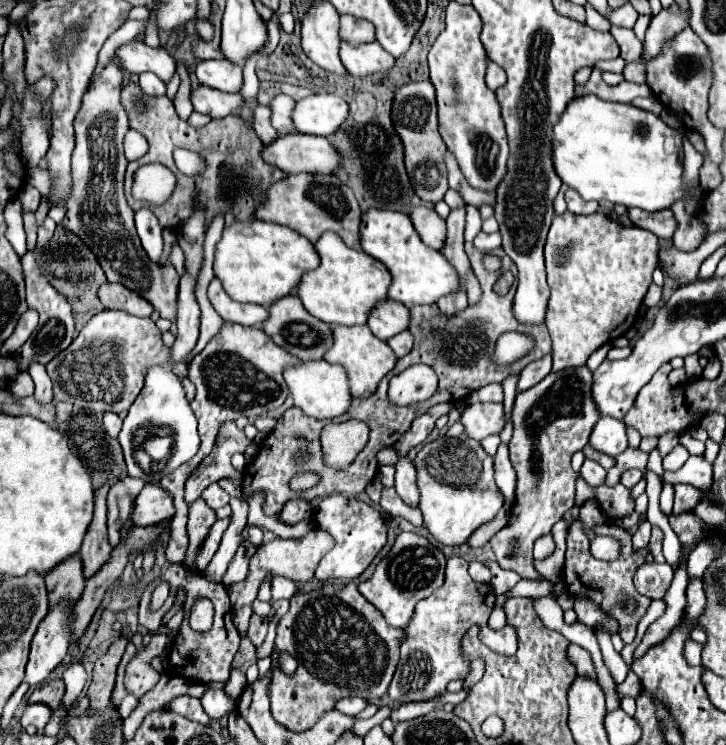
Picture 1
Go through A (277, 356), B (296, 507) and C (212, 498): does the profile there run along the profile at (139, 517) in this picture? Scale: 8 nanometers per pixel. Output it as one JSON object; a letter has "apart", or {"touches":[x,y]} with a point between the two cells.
{"A":{"touches":[172,501]},"B":"apart","C":"apart"}

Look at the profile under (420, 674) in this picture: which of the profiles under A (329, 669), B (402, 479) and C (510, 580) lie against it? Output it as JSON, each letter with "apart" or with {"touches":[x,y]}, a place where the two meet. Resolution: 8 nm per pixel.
{"A":{"touches":[398,660]},"B":"apart","C":{"touches":[492,588]}}

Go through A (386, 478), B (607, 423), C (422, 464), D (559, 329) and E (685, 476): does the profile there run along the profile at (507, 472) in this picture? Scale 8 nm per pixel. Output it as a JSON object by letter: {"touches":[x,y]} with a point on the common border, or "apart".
{"A":"apart","B":"apart","C":{"touches":[496,482]},"D":"apart","E":"apart"}

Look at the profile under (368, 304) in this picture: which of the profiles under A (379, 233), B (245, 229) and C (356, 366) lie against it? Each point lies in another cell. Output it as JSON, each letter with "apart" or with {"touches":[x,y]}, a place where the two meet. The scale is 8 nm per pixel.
{"A":{"touches":[384,265]},"B":{"touches":[313,269]},"C":{"touches":[349,325]}}

